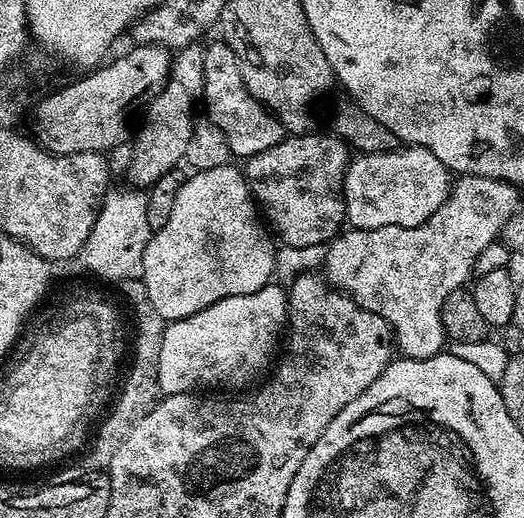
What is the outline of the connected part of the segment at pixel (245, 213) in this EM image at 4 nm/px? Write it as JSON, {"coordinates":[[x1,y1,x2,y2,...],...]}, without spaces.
{"coordinates":[[239,165,189,173,178,188,170,220,146,244,142,280,150,292,150,304,158,308,165,323,170,323,194,316,223,298,258,292,273,281,276,250,272,242,273,235,262,221]]}

